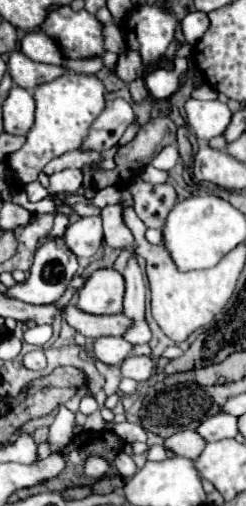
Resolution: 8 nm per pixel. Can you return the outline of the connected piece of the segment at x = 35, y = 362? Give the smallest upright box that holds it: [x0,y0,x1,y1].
[23,349,47,371]

